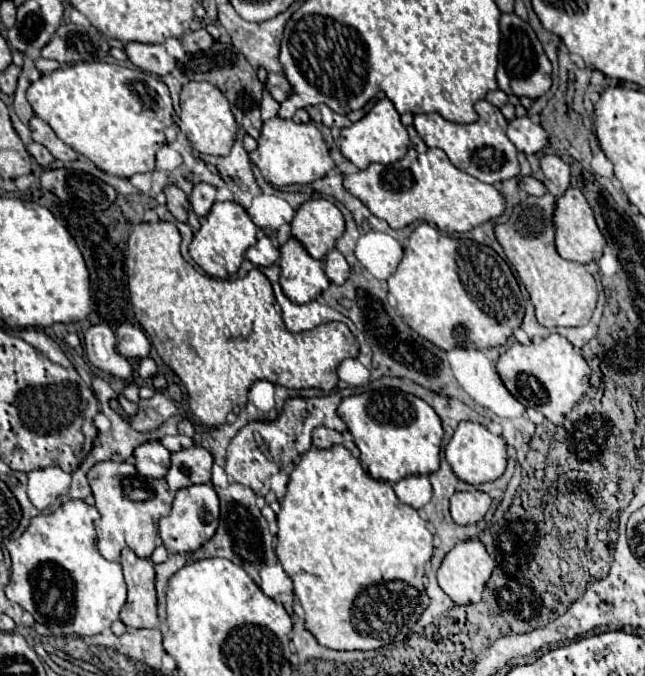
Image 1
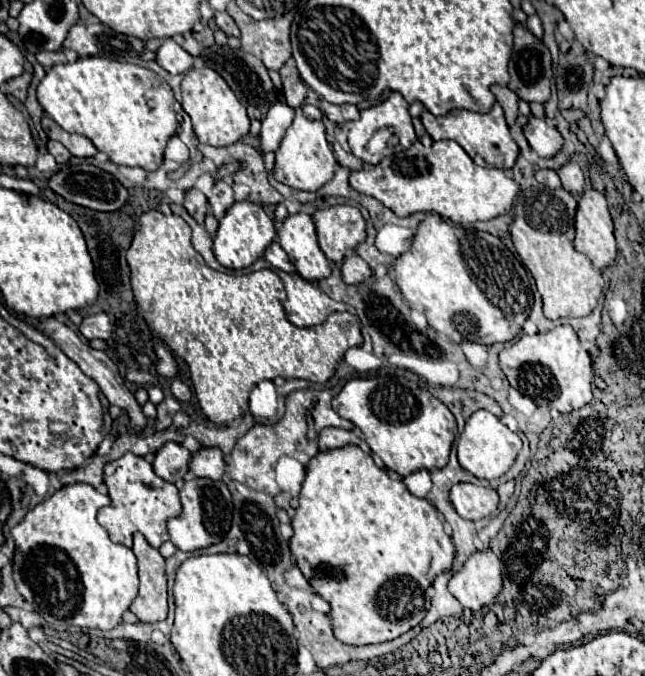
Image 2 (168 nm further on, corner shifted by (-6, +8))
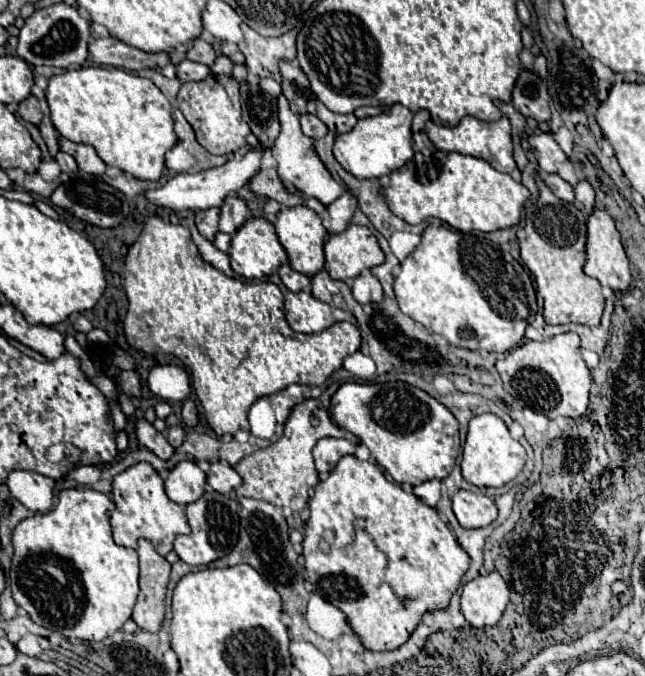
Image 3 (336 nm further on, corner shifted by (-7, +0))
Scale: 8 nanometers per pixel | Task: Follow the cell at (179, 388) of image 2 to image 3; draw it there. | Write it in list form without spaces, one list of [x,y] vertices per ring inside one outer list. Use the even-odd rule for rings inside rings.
[[[186,399],[184,405],[182,405],[182,419],[188,427],[194,427],[198,423],[198,411],[196,411],[196,405],[192,399]]]

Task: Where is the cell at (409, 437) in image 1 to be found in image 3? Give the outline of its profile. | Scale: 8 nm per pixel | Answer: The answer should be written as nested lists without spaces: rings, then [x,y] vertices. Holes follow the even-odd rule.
[[[402,381],[394,383],[344,383],[330,405],[332,419],[346,431],[354,433],[372,453],[374,461],[384,467],[394,481],[420,485],[430,479],[444,479],[454,468],[456,457],[460,452],[459,423],[454,421],[454,415],[428,393],[418,387],[412,387]]]

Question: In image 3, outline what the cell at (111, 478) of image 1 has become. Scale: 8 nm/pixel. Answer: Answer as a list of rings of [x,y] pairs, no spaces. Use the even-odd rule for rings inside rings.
[[[136,463],[118,473],[112,481],[112,501],[116,505],[116,509],[110,511],[112,537],[122,547],[136,549],[136,541],[144,537],[152,541],[160,555],[166,555],[172,551],[172,541],[176,535],[190,533],[184,507],[168,499],[164,493],[164,481],[150,463]]]

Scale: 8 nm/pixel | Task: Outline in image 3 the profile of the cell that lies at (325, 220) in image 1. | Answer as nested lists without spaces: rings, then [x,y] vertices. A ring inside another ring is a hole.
[[[350,223],[342,233],[330,233],[324,243],[326,271],[330,277],[346,281],[358,273],[380,265],[384,253],[378,247],[374,233],[364,225]]]

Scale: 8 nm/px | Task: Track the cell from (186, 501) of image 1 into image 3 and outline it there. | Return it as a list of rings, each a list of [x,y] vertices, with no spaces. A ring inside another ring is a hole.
[[[206,491],[198,501],[186,505],[186,517],[192,527],[190,535],[178,535],[174,539],[174,551],[178,557],[188,565],[208,565],[224,555],[238,541],[238,501],[230,499],[228,495]]]

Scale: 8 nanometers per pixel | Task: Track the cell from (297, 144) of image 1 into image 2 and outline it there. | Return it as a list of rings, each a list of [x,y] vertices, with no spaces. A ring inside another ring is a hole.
[[[301,109],[295,111],[293,125],[287,129],[287,135],[281,141],[281,147],[275,153],[275,157],[277,157],[277,167],[275,167],[273,177],[279,183],[285,183],[285,185],[289,185],[293,189],[301,189],[301,191],[317,191],[319,187],[323,187],[327,181],[333,179],[335,165],[337,165],[335,153],[331,149],[329,141],[325,139],[323,121],[305,119]]]

